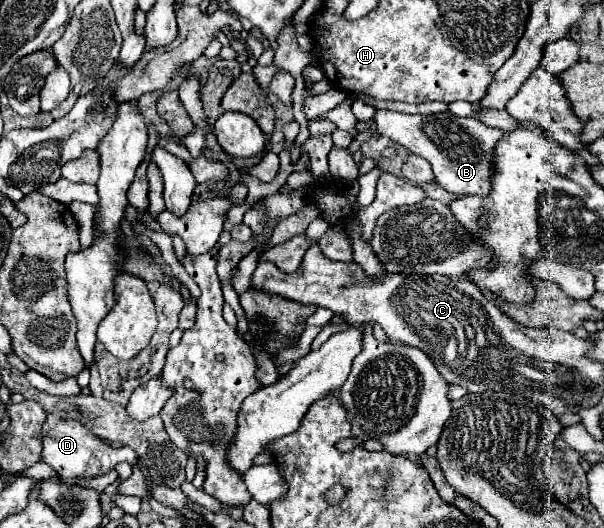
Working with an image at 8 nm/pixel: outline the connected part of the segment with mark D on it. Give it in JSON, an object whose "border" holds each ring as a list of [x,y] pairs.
{"border":[[[48,413],[44,427],[42,427],[42,439],[44,439],[44,451],[42,451],[42,461],[48,463],[60,477],[60,481],[74,485],[78,477],[94,479],[110,469],[114,469],[116,463],[127,461],[132,467],[138,462],[138,456],[130,447],[120,447],[114,449],[110,447],[102,437],[94,435],[84,423],[78,419],[60,419],[52,413]]]}

